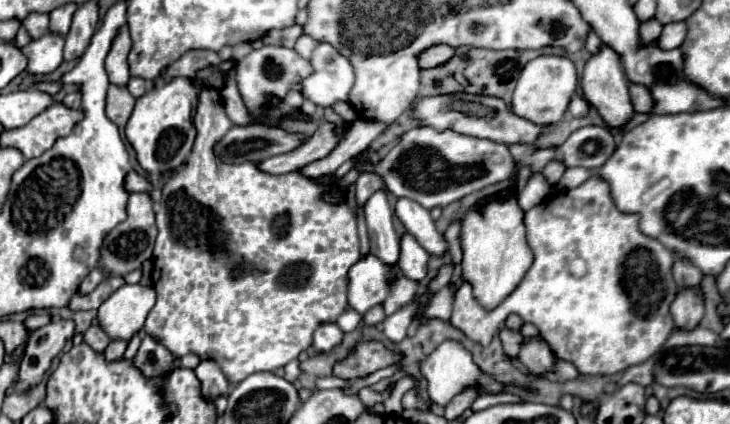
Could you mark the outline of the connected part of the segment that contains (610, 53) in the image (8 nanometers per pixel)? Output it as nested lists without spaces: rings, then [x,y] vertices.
[[[602,44],[600,50],[586,60],[582,76],[584,76],[582,94],[586,94],[586,100],[600,112],[600,116],[604,118],[604,122],[608,126],[622,128],[634,116],[634,110],[632,110],[630,94],[628,94],[628,82],[626,82],[626,76],[622,72],[620,56],[610,46]]]

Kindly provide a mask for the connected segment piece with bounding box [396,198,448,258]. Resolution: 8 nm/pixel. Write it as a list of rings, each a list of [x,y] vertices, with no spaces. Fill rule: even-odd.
[[[400,198],[396,204],[396,216],[404,222],[408,232],[418,240],[418,244],[436,258],[442,258],[448,252],[448,242],[442,238],[442,234],[432,224],[430,212],[424,210],[418,202],[412,202],[408,198]]]

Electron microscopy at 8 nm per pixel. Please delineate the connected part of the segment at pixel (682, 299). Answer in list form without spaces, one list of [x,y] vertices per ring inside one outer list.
[[[692,290],[678,292],[676,302],[670,306],[674,326],[680,330],[694,330],[704,316],[704,302],[692,294]]]

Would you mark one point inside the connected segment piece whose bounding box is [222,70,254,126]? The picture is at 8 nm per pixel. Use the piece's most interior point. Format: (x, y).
(238, 113)

